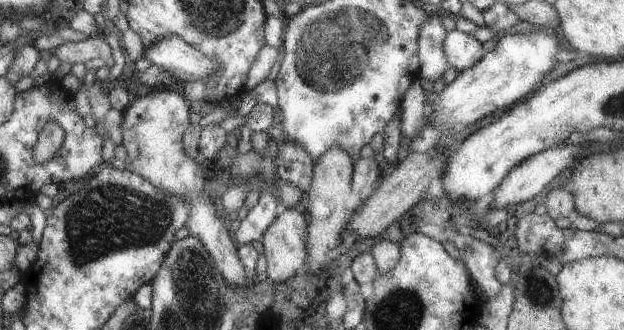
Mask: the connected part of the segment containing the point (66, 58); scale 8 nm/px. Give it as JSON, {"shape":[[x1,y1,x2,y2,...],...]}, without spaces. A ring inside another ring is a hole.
{"shape":[[89,37,85,41,76,43,68,42,65,45,54,49,54,55,60,59,60,62,76,65,78,63,86,64,93,59,102,59,110,61,114,57,114,51,110,43,102,37]]}

